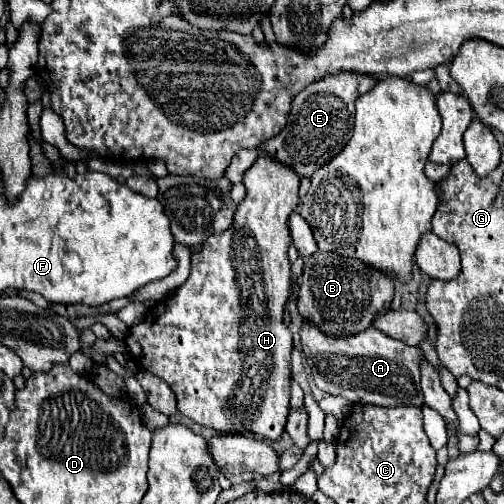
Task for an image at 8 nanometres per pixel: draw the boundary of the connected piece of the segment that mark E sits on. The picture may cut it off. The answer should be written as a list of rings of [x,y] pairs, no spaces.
[[[338,71],[334,75],[326,75],[326,79],[310,83],[294,97],[286,127],[260,147],[262,155],[274,157],[278,163],[292,167],[300,177],[310,177],[336,157],[350,141],[354,129],[354,101],[376,83],[378,79],[374,75],[358,75],[352,71]]]

